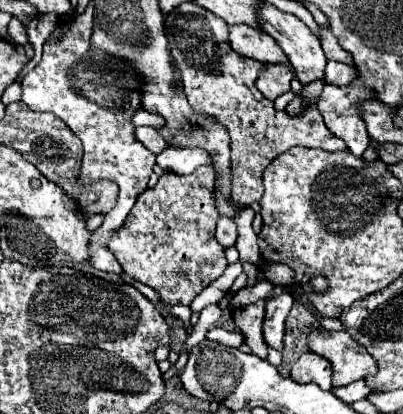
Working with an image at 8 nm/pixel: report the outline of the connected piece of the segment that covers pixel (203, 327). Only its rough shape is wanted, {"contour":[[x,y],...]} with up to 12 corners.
{"contour":[[210,305],[200,313],[184,351],[206,337],[206,331],[220,319],[222,309]]}

